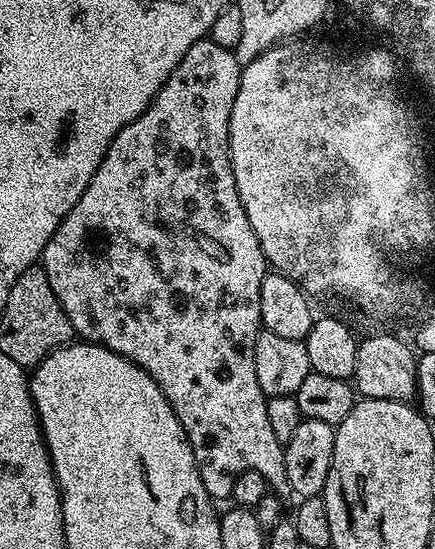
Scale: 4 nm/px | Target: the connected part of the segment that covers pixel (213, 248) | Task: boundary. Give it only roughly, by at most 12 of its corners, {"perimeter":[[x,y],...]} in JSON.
{"perimeter":[[200,38],[42,265],[170,400],[213,500],[289,493],[264,253]]}

